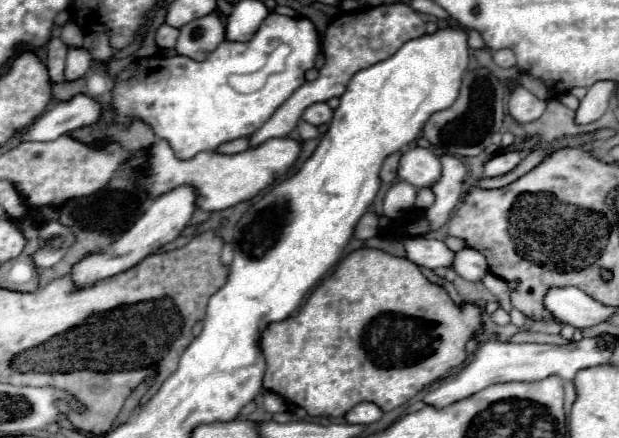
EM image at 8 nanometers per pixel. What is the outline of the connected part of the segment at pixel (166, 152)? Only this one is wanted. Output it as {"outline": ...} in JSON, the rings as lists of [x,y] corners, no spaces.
{"outline":[[[283,137],[283,139],[269,139],[267,143],[237,155],[219,155],[215,151],[209,153],[203,151],[203,155],[195,155],[195,159],[181,161],[175,157],[171,147],[167,147],[167,143],[157,141],[155,163],[151,163],[151,167],[155,167],[155,175],[151,175],[151,197],[161,195],[163,191],[171,191],[171,187],[179,187],[179,183],[195,183],[195,187],[199,187],[199,207],[205,211],[221,211],[241,201],[253,199],[279,175],[287,173],[287,169],[295,165],[299,153],[301,143]]]}

